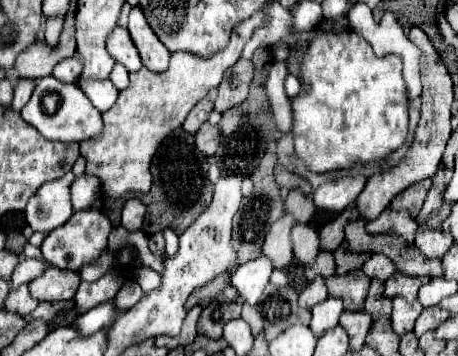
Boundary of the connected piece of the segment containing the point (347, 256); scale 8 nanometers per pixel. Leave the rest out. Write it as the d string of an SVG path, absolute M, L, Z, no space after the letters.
M342 244L338 250L334 250L336 274L340 274L340 276L344 276L346 272L352 272L352 270L360 270L362 264L366 262L366 258L370 258L370 254L352 254L344 246L346 244Z

